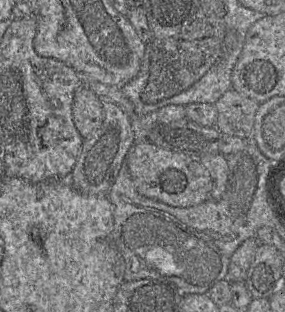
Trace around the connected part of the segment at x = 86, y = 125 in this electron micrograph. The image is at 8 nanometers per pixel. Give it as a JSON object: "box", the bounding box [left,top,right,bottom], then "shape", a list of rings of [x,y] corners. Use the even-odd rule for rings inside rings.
{"box":[72,85,102,139],"shape":[[[81,85],[75,91],[72,116],[74,125],[83,139],[94,133],[102,124],[102,102],[87,86]]]}

